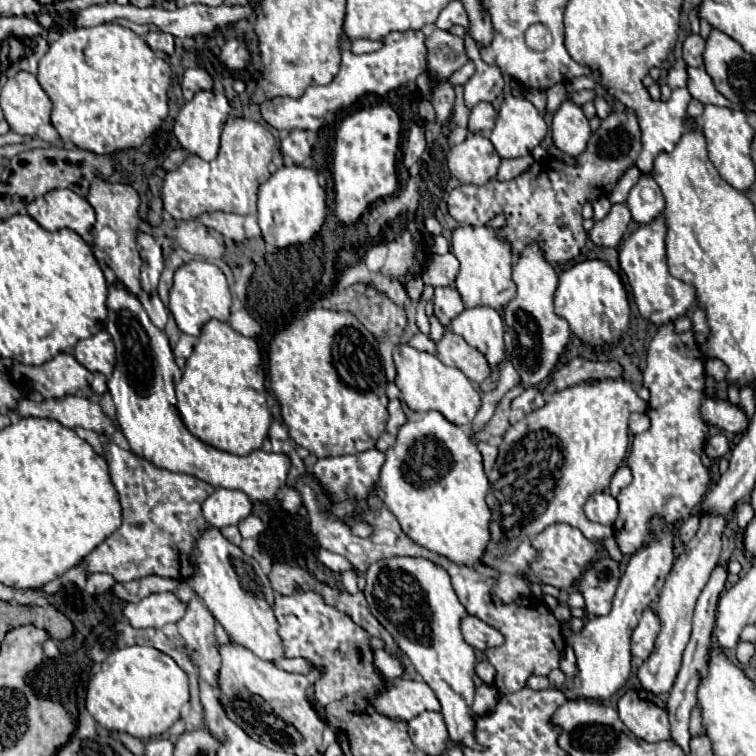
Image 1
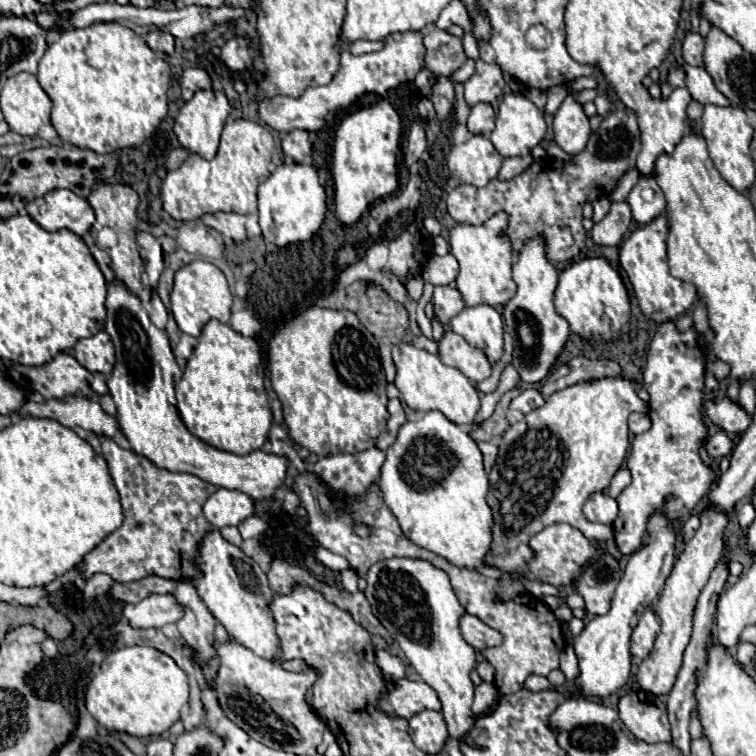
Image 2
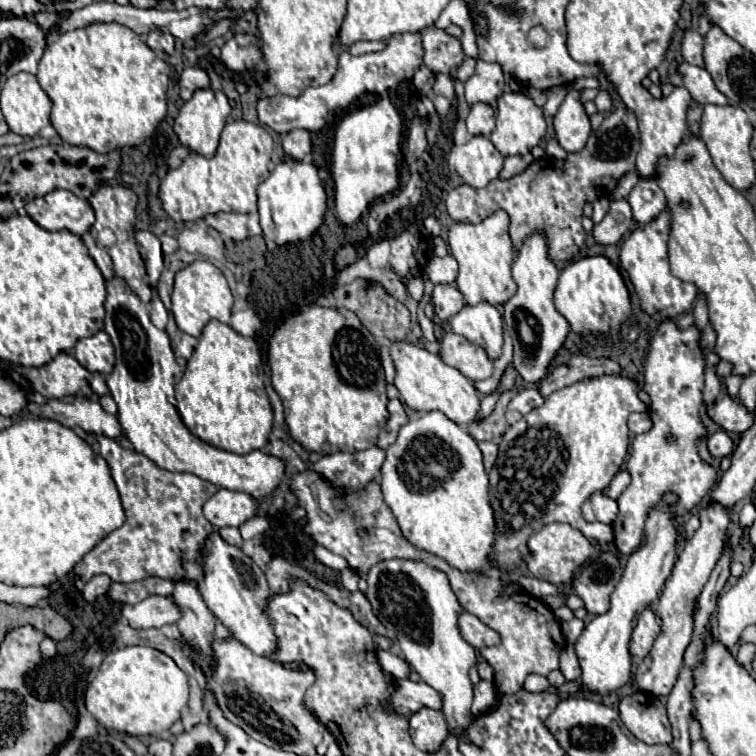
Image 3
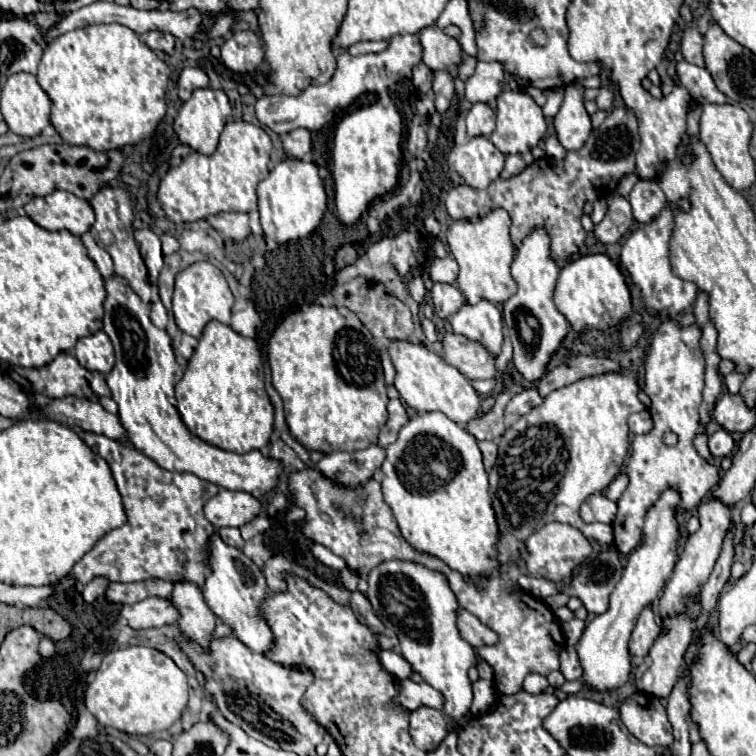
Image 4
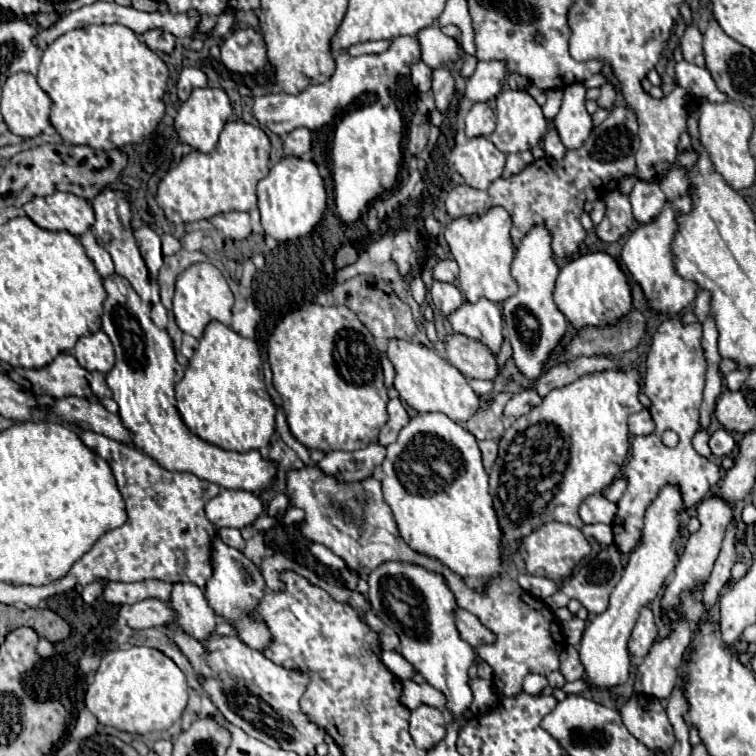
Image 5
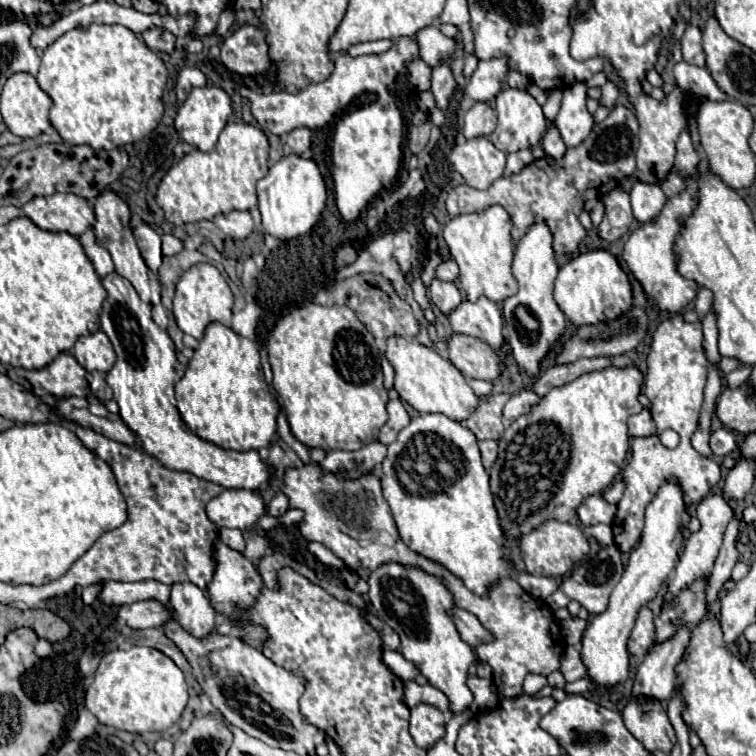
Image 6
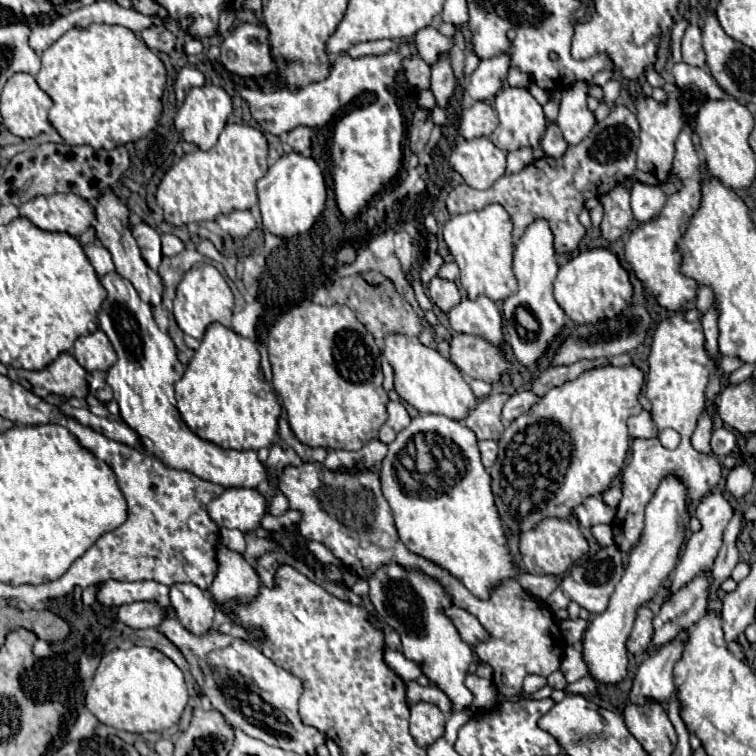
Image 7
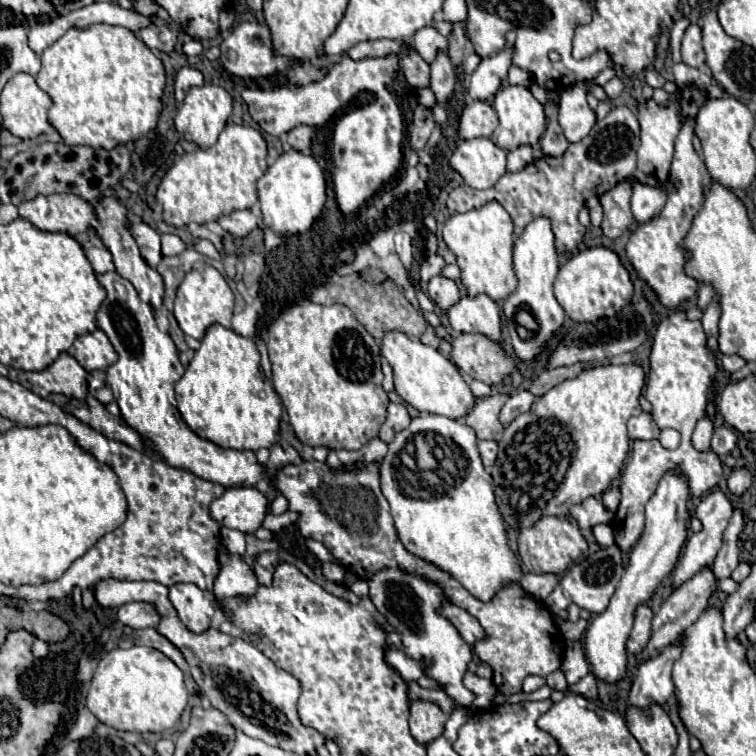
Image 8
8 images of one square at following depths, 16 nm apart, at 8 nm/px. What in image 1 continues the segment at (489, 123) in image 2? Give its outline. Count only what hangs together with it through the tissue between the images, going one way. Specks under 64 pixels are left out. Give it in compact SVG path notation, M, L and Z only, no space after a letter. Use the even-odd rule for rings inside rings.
M480 102L470 112L470 130L488 134L494 128L494 120L496 120L496 108L490 102Z

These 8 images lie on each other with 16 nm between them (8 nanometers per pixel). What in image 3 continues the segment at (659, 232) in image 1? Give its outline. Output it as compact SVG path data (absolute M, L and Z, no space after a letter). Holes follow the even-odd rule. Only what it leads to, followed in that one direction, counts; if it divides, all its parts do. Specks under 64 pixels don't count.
M664 210L650 224L638 226L628 240L620 246L620 264L628 272L630 282L640 300L640 308L654 320L662 322L668 318L676 318L684 314L698 296L698 290L690 282L682 282L680 278L670 274L668 266L668 234L670 234L670 214Z

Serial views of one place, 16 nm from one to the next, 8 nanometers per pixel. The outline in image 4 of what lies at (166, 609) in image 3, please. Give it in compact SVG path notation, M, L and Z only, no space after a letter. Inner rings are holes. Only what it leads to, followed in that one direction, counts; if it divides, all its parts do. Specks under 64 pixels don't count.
M150 596L138 604L122 606L120 612L132 628L162 628L166 624L174 624L180 618L180 612L172 604L170 598Z

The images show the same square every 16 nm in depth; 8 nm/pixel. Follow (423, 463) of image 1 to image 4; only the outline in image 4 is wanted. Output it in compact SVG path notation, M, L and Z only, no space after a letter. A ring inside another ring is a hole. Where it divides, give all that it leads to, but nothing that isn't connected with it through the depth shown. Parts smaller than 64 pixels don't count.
M442 412L420 414L418 418L412 418L406 426L402 426L398 440L386 448L386 460L380 470L384 500L394 512L406 542L410 542L418 550L438 556L452 570L470 574L472 578L486 576L488 572L500 568L496 560L498 528L488 494L488 474L482 466L480 448L466 428L452 422Z

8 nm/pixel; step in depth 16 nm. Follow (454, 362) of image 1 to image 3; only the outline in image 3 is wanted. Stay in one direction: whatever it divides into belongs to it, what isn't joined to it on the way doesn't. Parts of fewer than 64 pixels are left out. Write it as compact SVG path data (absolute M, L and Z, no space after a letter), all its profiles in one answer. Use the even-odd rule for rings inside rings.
M446 332L440 340L440 358L448 366L458 368L472 382L486 380L492 376L494 364L484 356L482 348L468 344L464 336L456 336L454 332Z

